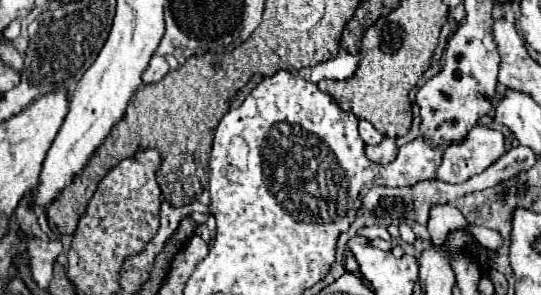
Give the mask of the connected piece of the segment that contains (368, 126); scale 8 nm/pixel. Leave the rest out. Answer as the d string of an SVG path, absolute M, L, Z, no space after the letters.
M360 121L360 137L364 139L366 145L378 145L382 141L382 135L374 129L370 121Z

